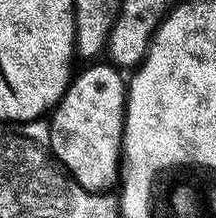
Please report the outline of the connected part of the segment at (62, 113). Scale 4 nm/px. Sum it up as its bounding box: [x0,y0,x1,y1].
[49,61,128,191]

